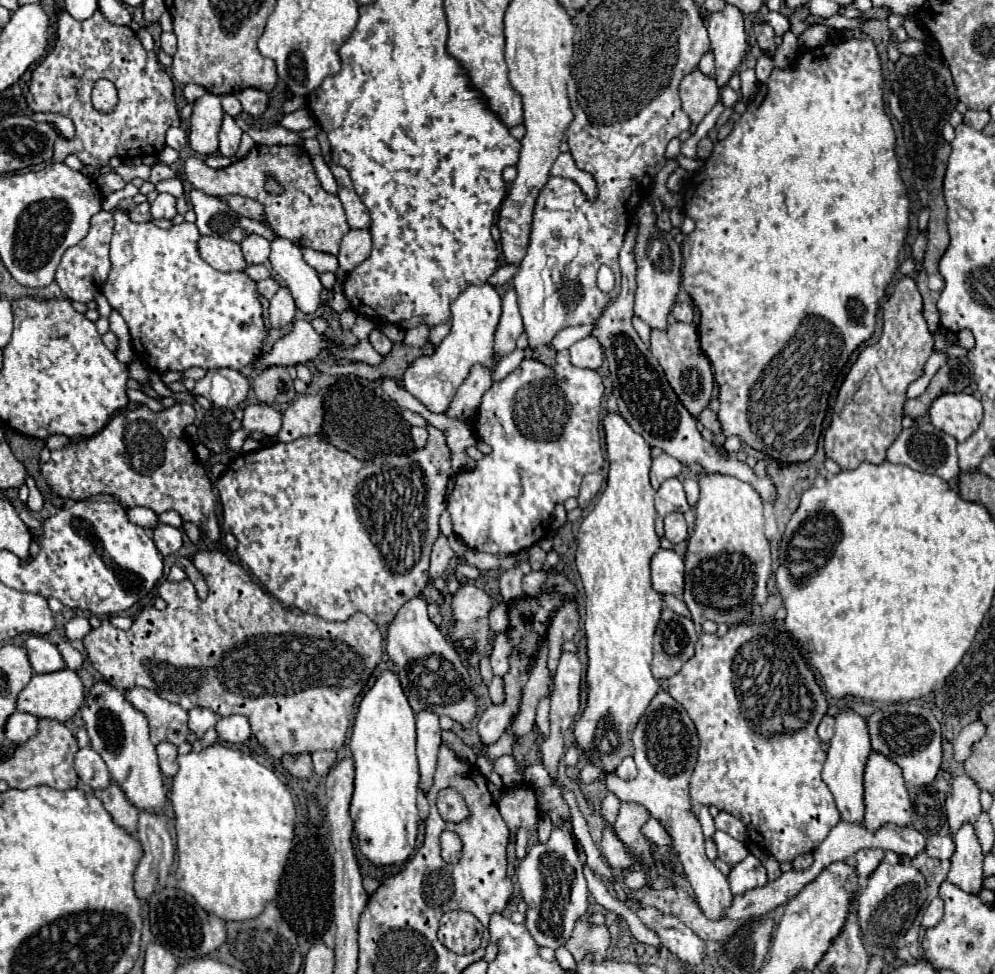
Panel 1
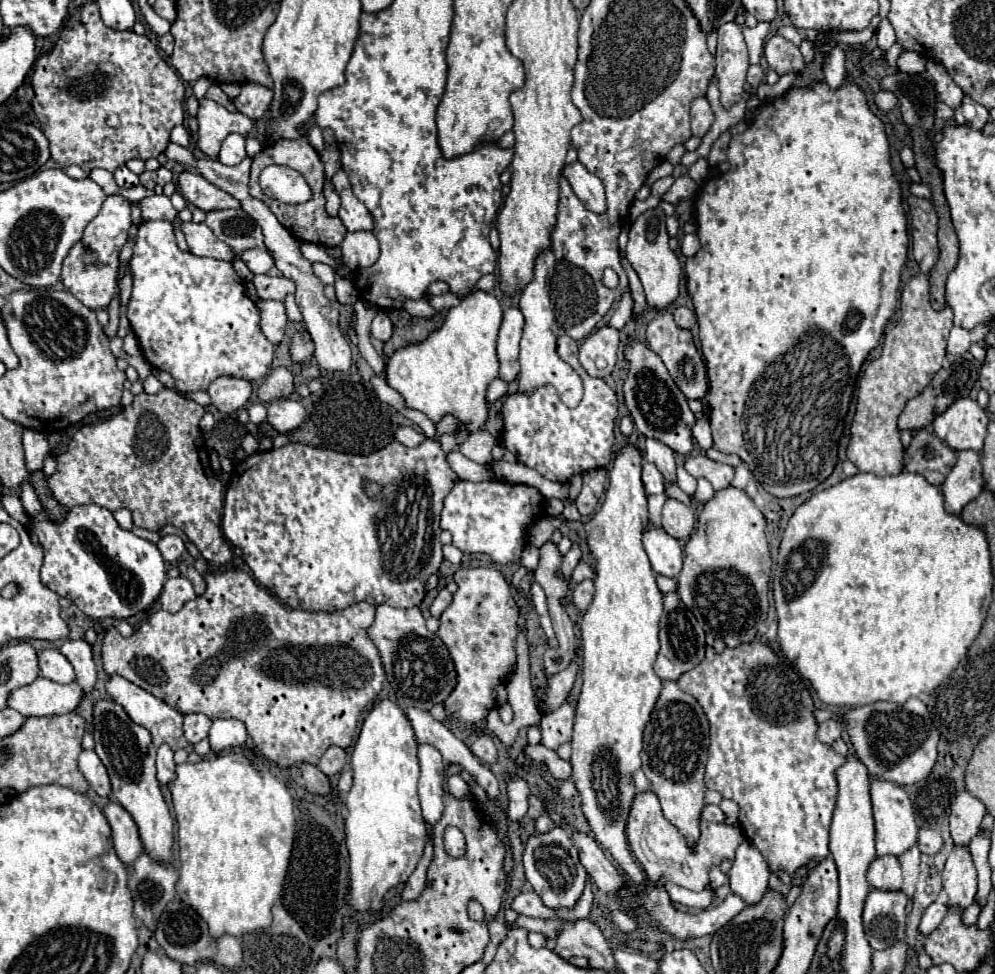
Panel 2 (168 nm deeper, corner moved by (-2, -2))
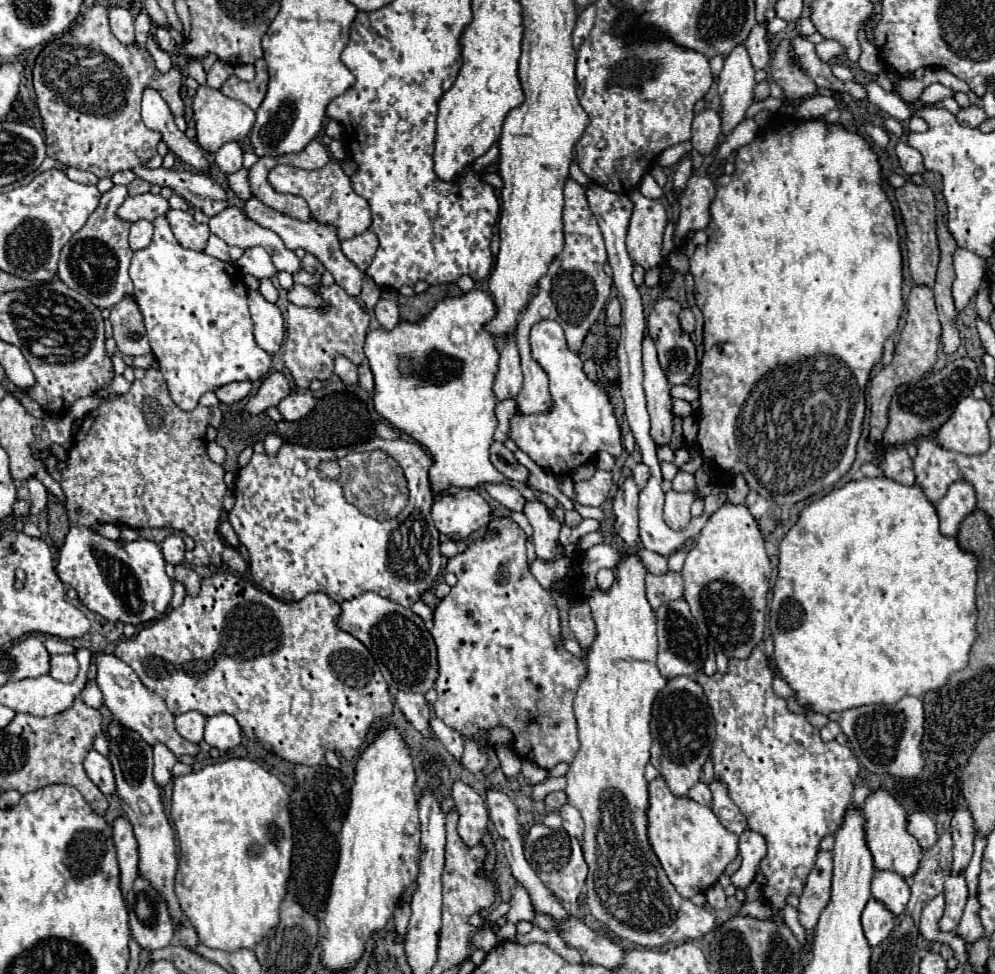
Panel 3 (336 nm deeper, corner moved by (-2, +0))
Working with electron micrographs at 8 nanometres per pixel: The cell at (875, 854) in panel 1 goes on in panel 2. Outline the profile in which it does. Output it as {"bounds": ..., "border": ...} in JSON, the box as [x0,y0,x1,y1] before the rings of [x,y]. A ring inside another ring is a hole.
{"bounds":[868,856,902,890],"border":[[[894,856],[876,858],[868,868],[868,882],[878,890],[902,890],[902,870]]]}

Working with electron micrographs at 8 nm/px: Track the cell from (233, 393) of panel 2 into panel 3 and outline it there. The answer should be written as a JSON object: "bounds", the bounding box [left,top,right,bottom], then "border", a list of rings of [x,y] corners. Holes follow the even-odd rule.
{"bounds":[216,382,252,404],"border":[[[230,382],[226,386],[220,386],[216,390],[216,396],[222,404],[234,404],[240,402],[242,398],[246,398],[252,390],[252,382]]]}

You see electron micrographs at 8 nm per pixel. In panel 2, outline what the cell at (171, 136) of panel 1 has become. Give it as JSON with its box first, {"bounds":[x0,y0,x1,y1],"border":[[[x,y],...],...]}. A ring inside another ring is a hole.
{"bounds":[170,126,190,146],"border":[[[176,126],[176,128],[172,130],[172,134],[170,134],[170,142],[176,142],[176,144],[180,144],[180,146],[188,146],[188,142],[190,142],[188,130],[186,130],[184,126]]]}

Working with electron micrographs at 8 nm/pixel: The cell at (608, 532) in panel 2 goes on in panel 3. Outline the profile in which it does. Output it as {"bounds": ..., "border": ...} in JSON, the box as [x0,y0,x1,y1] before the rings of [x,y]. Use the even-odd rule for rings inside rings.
{"bounds":[566,476,716,948],"border":[[[628,476],[616,490],[614,494],[614,504],[612,504],[612,536],[614,538],[622,538],[622,544],[624,544],[624,554],[620,558],[620,562],[616,564],[614,568],[614,584],[610,586],[610,590],[584,590],[582,596],[584,600],[590,604],[592,608],[592,620],[596,624],[596,640],[594,644],[590,646],[588,650],[588,656],[586,656],[586,666],[588,666],[588,674],[586,678],[582,680],[578,692],[576,692],[576,698],[574,698],[574,714],[576,714],[576,720],[578,720],[578,740],[580,740],[580,750],[576,754],[576,758],[570,762],[570,770],[566,774],[568,778],[568,784],[566,784],[566,794],[568,794],[568,802],[582,814],[584,818],[584,824],[586,824],[586,830],[584,830],[584,858],[586,858],[586,864],[590,868],[588,872],[588,880],[586,880],[586,896],[588,896],[588,908],[592,912],[592,916],[596,920],[600,920],[602,924],[606,924],[616,936],[624,938],[624,940],[630,940],[638,946],[646,946],[646,948],[654,948],[654,946],[662,946],[662,944],[668,944],[668,942],[684,942],[684,940],[694,940],[694,938],[702,938],[706,932],[710,932],[714,926],[716,926],[716,916],[710,908],[706,906],[694,906],[690,900],[678,896],[678,892],[674,890],[674,886],[670,884],[670,880],[666,878],[658,858],[654,856],[650,844],[648,844],[648,838],[646,838],[646,808],[648,808],[648,782],[644,778],[644,768],[650,760],[650,744],[652,744],[652,736],[650,736],[650,712],[652,712],[652,704],[654,704],[654,698],[656,694],[666,686],[666,678],[660,676],[658,672],[658,666],[656,666],[656,650],[658,650],[658,638],[656,638],[656,614],[652,610],[652,606],[648,604],[648,598],[646,598],[646,566],[642,564],[638,552],[640,552],[640,534],[638,534],[638,486],[634,482],[632,476]]]}

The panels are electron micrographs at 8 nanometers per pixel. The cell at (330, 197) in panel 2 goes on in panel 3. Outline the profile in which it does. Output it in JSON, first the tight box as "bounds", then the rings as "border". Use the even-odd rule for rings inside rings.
{"bounds":[244,198,364,296],"border":[[[252,198],[244,204],[244,212],[248,218],[252,218],[254,222],[258,222],[260,226],[264,228],[270,228],[274,230],[282,240],[284,244],[290,248],[290,250],[296,250],[296,248],[304,248],[306,252],[314,254],[322,264],[324,268],[334,276],[334,280],[350,294],[350,296],[358,296],[360,290],[362,290],[362,278],[364,278],[364,272],[360,272],[350,260],[346,260],[346,256],[342,254],[340,250],[340,240],[338,240],[338,234],[336,234],[336,226],[334,224],[326,224],[326,222],[300,222],[300,220],[294,220],[286,214],[280,214],[280,212],[274,212],[272,208],[266,208],[260,200]]]}

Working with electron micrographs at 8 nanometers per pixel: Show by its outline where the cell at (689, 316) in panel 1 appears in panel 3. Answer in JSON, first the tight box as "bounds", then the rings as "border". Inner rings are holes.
{"bounds":[680,308,696,334],"border":[[[684,308],[682,312],[680,312],[680,324],[682,324],[682,328],[684,328],[684,332],[688,332],[688,334],[692,334],[694,332],[694,324],[696,324],[696,318],[694,318],[694,314],[692,314],[692,310],[690,308]]]}

